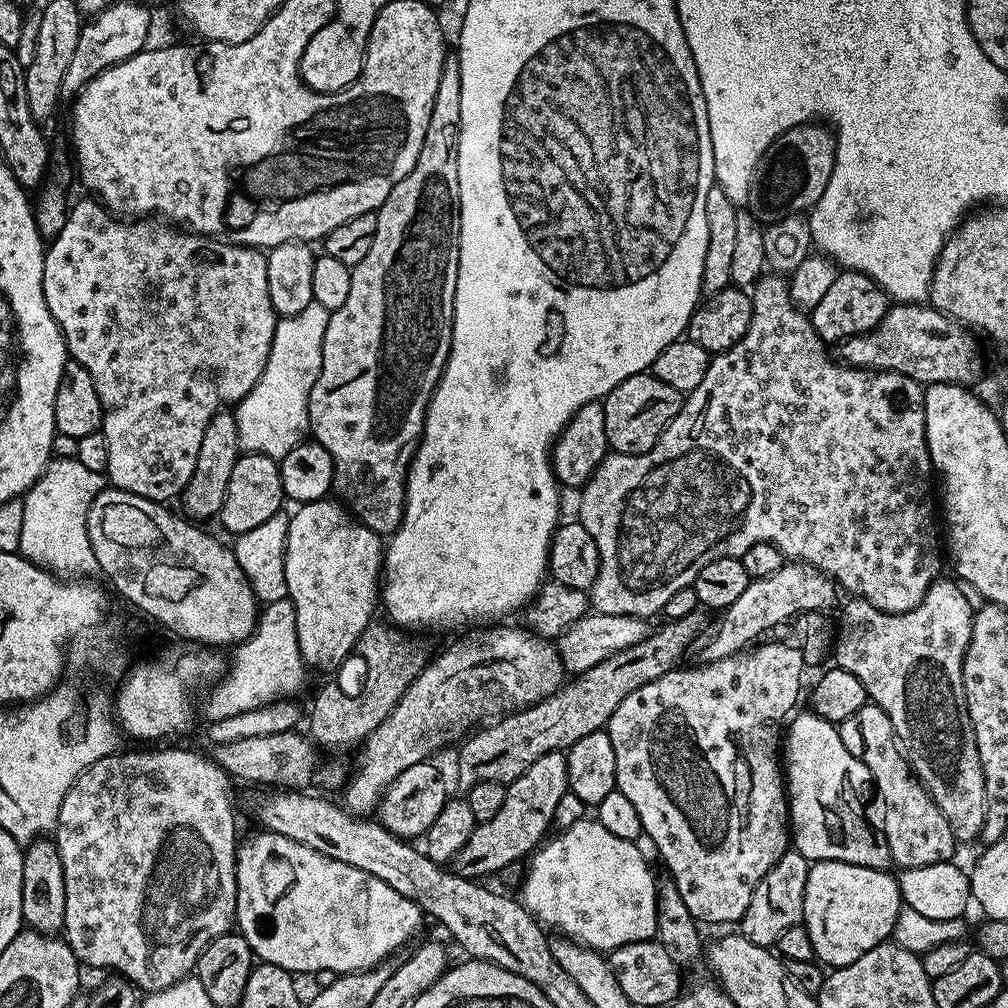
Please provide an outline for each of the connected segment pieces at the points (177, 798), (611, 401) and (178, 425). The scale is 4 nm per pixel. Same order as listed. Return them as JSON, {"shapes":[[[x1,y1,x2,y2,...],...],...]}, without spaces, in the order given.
{"shapes":[[[160,746,157,752,124,752,125,750,117,750,111,756,102,758,98,762,94,762,84,771,79,778,70,786,70,790,66,794,66,798,62,798,62,810,58,810,58,818,56,819,56,827,54,829,54,839,56,841,56,849,62,858,62,870,64,871,64,881,66,882,66,914,64,915,64,926,62,929,63,939,68,941,70,950,74,950,76,959,81,965,92,968,114,968,117,973,123,974,135,985,137,989,143,990,145,993,161,992,163,988,168,988,172,984,185,979,195,969,199,956,203,954,208,946,216,938,226,935,233,931,236,922,236,853,238,851,238,839,236,840,236,816,232,813,232,796,228,791,231,790,233,781,227,772,223,772,216,761,204,756,200,752,191,752,188,748,164,748,168,746]],[[651,371,634,374,614,386,614,390,610,390,602,400,609,449,637,456,653,448,668,423,675,418,678,410,682,410,684,398,685,393,674,390,674,386,666,386,666,382,652,375]],[[87,199,80,200,77,204,75,201,69,207,66,226,62,226,59,234,51,237,47,245,42,270,42,290,46,306,54,322,58,322,69,357,76,360,86,370,86,374,90,374,90,378,94,378,94,390,98,390,98,402,102,402,104,411,102,431,106,446,110,450,106,476,111,487,138,494,142,498,172,502,168,500,175,496,177,499,190,482,190,474,194,474,198,450,202,447,202,434,206,434,210,418,214,418,214,414,225,406,239,404,243,396,250,394,258,378,262,378,262,370,266,370,278,319,270,302,270,286,266,282,268,258,259,248,248,248,245,244,230,244,219,238,193,234,160,218,117,218,99,199]]]}

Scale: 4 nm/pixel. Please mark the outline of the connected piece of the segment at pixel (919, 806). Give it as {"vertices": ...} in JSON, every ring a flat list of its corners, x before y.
{"vertices":[[869,702,862,706,862,710,850,714,850,718,842,721,838,727,846,750,862,760,870,770,875,795,878,800,880,796,884,803,882,831,892,855,892,864,901,869,951,861,958,841,950,830,950,822,946,822,942,810,938,810,934,798,930,798,924,783,917,778,909,757,896,739,896,731,886,710]]}

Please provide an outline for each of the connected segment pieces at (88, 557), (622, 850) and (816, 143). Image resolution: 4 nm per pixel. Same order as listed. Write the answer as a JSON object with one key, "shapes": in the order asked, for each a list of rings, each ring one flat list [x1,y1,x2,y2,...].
{"shapes":[[[71,455,49,460,43,474,22,497,20,555,64,578,91,577,97,567,88,537,88,511,93,498,105,487,105,473,82,466]],[[596,818,582,819,569,828,560,828,556,833,556,837,553,835,547,841,548,848,536,848,527,861,528,873,523,873,519,885,524,909,535,920,539,920,541,925,557,924,559,931,568,939,578,940,601,954,607,954,613,948,626,946,630,942,653,939,657,935,658,880,652,877,643,854,636,849,637,845,631,840,610,834,610,830,606,830,606,826,602,826]],[[820,122,799,124,788,132,782,133,770,147,764,151,764,157,756,163,754,182,748,185,747,207,756,210,760,204,758,216,765,225,781,220,783,216,807,213,816,203,825,199,830,174,836,165,836,138,831,127]]]}

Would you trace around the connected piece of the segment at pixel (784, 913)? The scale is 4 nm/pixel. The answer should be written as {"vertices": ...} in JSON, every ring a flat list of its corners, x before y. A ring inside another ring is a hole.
{"vertices":[[784,852,782,858,778,858,778,862,774,862,774,866,770,866,770,870,758,882,746,914,738,921,739,935,758,946,771,949,778,942,778,938,782,938,785,930,801,923,804,919,804,895,809,867,809,860,801,852]]}

